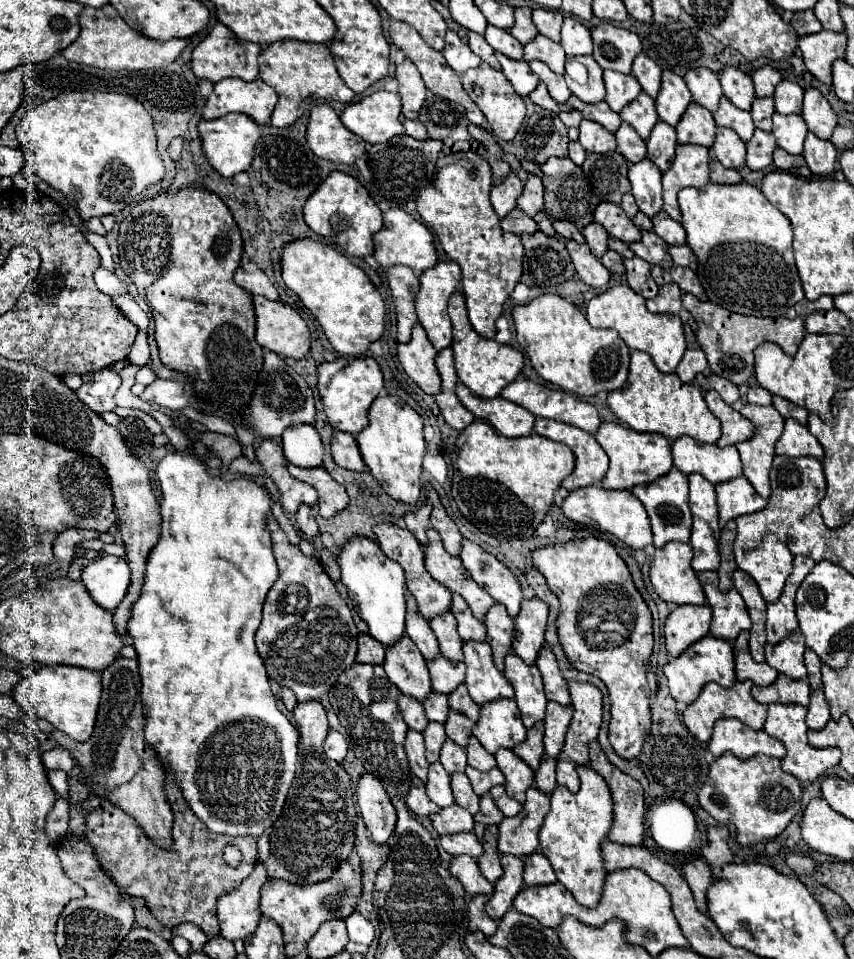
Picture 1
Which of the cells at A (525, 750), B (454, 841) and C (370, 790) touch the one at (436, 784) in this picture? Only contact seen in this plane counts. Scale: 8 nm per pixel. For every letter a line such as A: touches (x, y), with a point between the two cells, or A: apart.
A: apart
B: apart
C: apart

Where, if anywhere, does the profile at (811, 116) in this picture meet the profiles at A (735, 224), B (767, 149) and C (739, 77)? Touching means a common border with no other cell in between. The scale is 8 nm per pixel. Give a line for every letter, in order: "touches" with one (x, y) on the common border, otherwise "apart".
A: apart
B: apart
C: apart

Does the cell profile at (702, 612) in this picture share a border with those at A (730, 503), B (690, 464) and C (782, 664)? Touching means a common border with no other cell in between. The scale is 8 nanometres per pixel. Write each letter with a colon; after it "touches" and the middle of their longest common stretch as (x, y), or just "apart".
A: apart
B: apart
C: apart

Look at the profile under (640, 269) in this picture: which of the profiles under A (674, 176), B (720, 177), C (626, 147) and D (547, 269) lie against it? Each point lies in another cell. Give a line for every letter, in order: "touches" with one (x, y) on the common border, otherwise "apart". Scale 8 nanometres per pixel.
A: apart
B: apart
C: apart
D: apart

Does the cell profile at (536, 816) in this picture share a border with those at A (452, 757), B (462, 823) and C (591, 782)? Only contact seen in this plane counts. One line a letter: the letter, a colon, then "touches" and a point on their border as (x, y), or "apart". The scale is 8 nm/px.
A: apart
B: apart
C: touches (542, 822)

